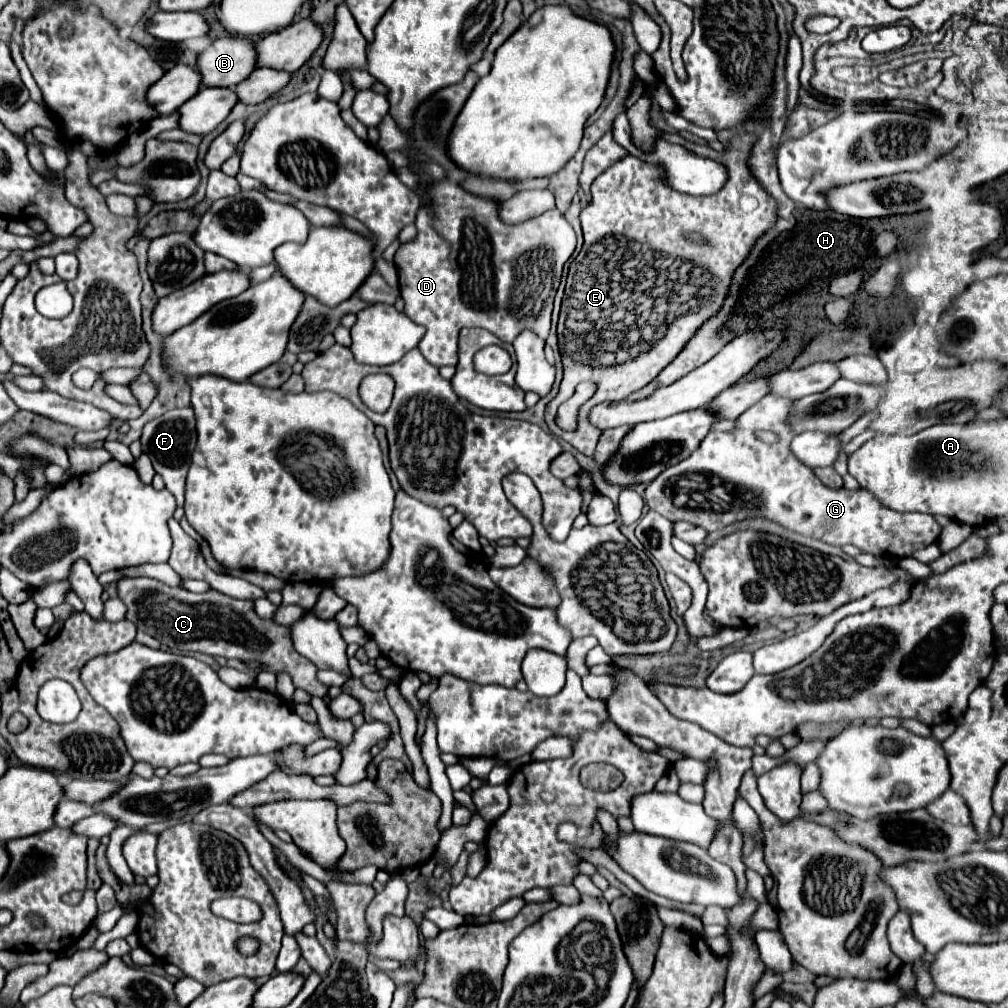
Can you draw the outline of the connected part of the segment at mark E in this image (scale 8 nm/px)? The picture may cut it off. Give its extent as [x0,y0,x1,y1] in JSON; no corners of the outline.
[545,96,775,456]

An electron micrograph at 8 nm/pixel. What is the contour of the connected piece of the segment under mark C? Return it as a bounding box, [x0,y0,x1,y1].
[117,578,327,696]

